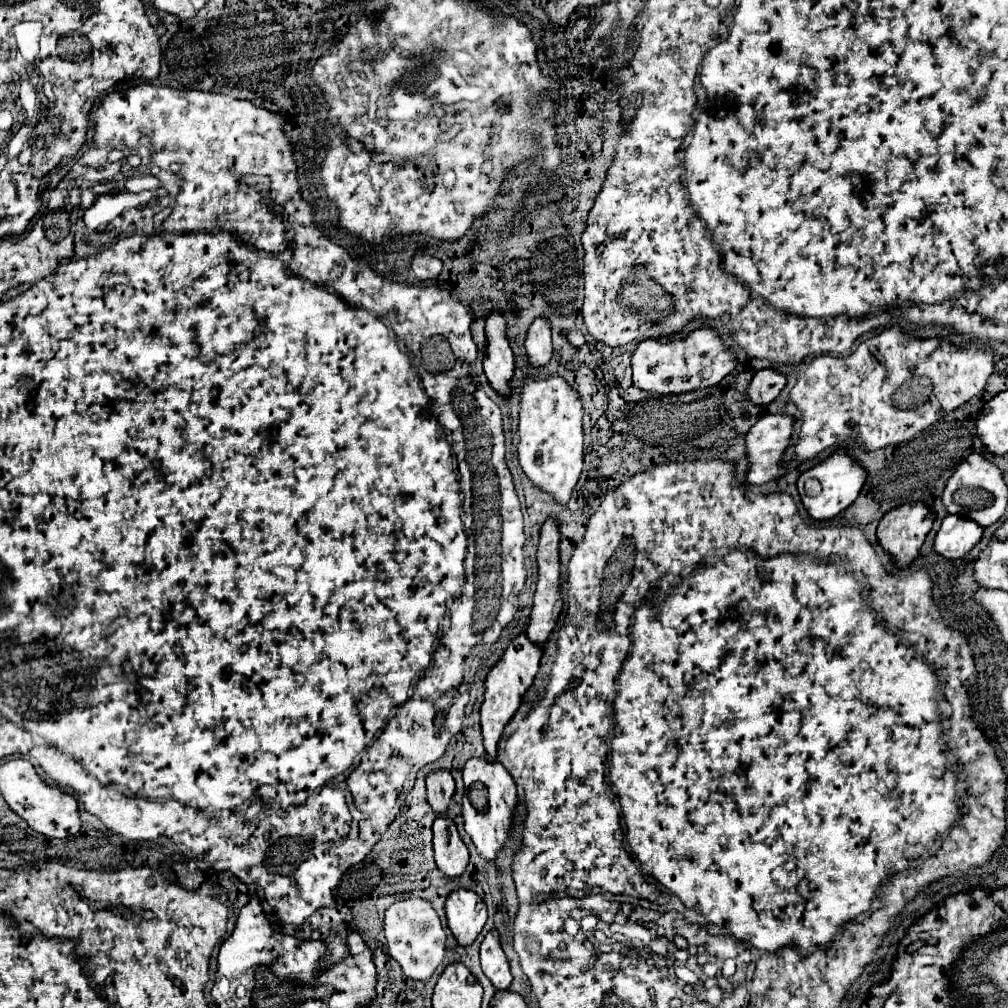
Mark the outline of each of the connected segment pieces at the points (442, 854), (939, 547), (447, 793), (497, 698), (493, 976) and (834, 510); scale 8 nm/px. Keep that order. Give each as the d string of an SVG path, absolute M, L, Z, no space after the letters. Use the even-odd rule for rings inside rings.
M437 816L433 824L433 848L435 848L435 862L439 870L447 878L461 876L469 862L469 850L461 840L457 826L447 816Z
M947 516L935 536L935 550L945 558L963 558L983 536L983 528L967 516Z
M431 770L427 774L427 800L435 812L445 812L455 792L455 780L449 770Z
M519 634L515 640L511 640L511 644L507 646L505 654L501 656L501 660L487 674L485 702L481 706L481 728L483 728L483 742L485 742L485 750L487 750L489 760L495 758L497 742L499 742L499 738L503 734L503 728L509 724L509 720L513 718L515 710L521 704L523 694L533 684L533 678L535 678L535 674L539 670L541 654L543 654L543 648L539 644L533 644L533 642L529 642L529 638L525 634Z
M491 930L481 944L481 968L497 990L507 990L513 976L505 952L501 950L497 930Z
M839 448L833 456L829 456L821 464L804 472L797 480L796 486L809 516L815 520L827 520L827 518L835 518L845 508L849 508L855 502L855 498L859 496L863 484L865 484L865 468L861 468L861 464L857 464L857 460L853 456L849 456L845 448ZM809 478L817 478L821 482L823 490L819 496L805 496L804 484Z

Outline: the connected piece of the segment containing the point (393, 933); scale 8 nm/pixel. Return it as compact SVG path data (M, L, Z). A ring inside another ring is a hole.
M407 898L395 902L385 912L385 938L389 954L403 968L405 976L413 980L429 980L445 956L445 932L431 902L423 898Z

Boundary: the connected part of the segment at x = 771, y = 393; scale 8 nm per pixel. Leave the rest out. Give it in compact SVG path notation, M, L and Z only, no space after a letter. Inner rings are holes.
M759 370L749 388L747 394L755 404L769 404L771 400L775 400L779 396L779 392L785 388L787 378L777 372L777 370Z

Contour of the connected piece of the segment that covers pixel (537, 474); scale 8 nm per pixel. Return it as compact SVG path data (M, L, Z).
M561 376L525 380L521 386L521 410L519 410L519 464L529 480L555 496L559 504L567 504L571 492L579 480L583 468L583 402Z

